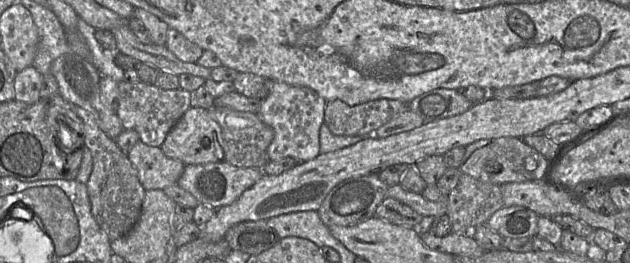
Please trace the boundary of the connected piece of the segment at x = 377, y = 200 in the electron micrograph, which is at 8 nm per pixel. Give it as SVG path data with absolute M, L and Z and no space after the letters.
M378 174L344 180L325 197L319 216L327 227L357 225L375 216L388 188Z

